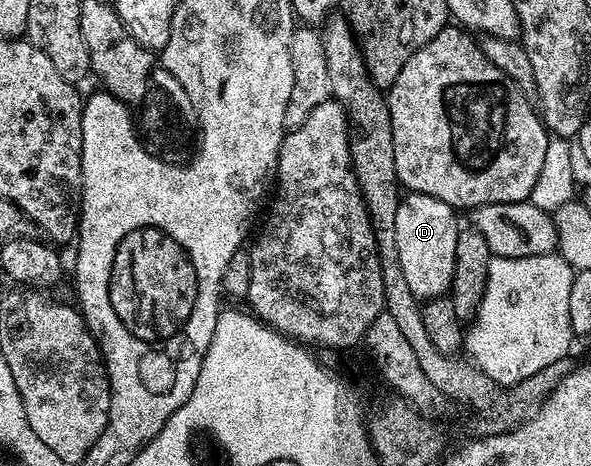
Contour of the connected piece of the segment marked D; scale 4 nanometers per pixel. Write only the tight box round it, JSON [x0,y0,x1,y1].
[396,193,460,300]

